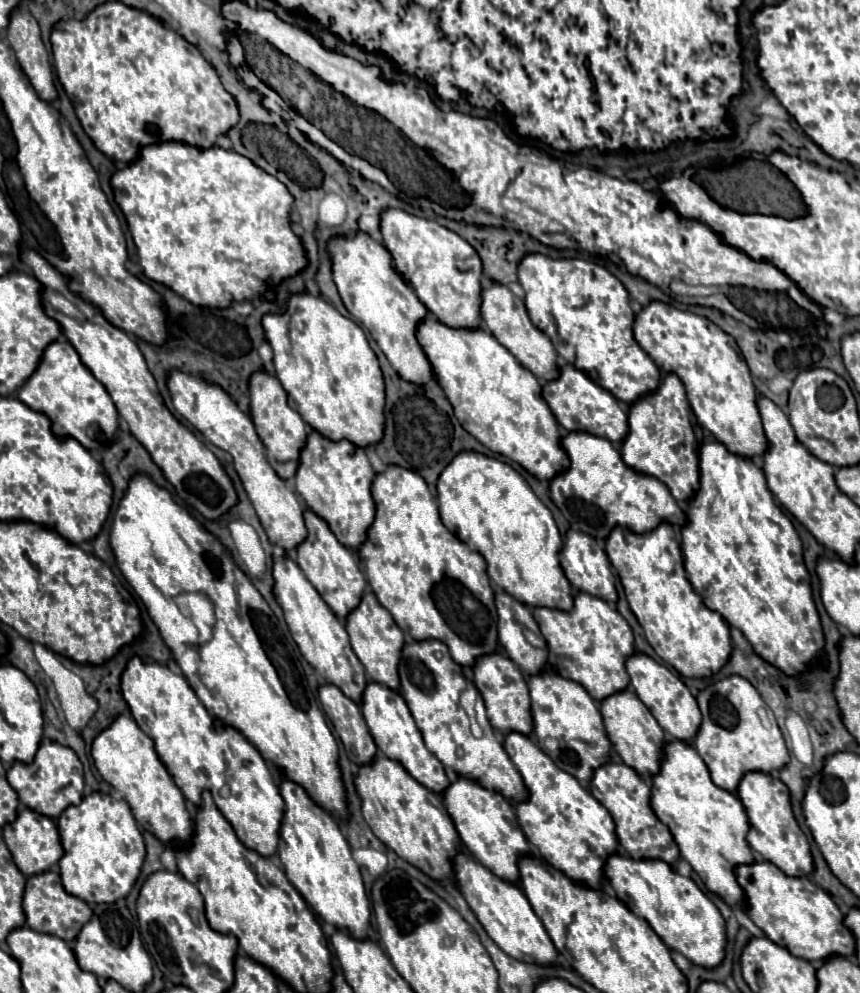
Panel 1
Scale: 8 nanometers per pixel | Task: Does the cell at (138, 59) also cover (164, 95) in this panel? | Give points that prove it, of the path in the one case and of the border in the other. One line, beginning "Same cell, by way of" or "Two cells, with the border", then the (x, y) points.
Same cell, by way of (148, 67), (159, 81)

